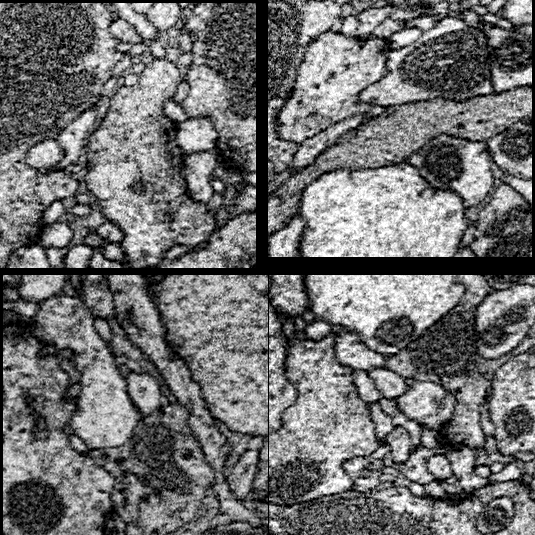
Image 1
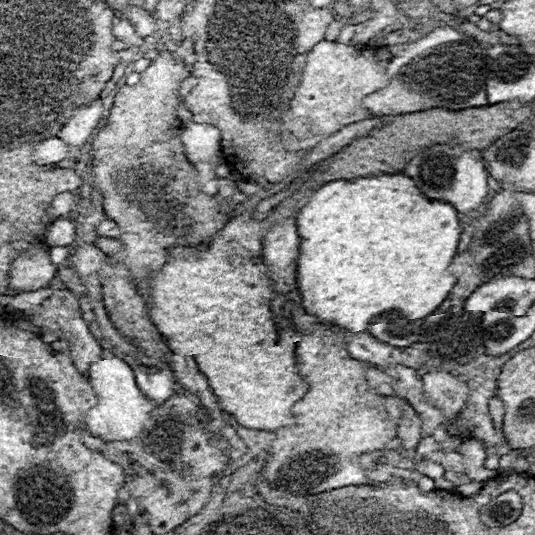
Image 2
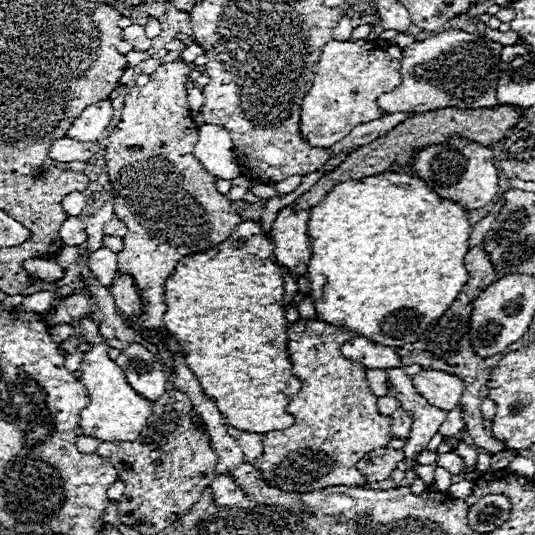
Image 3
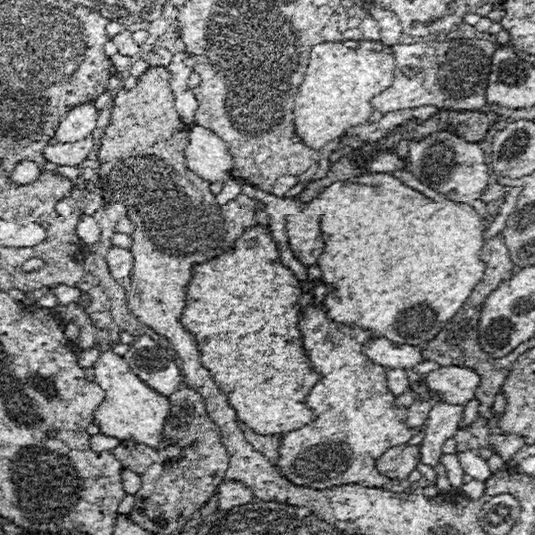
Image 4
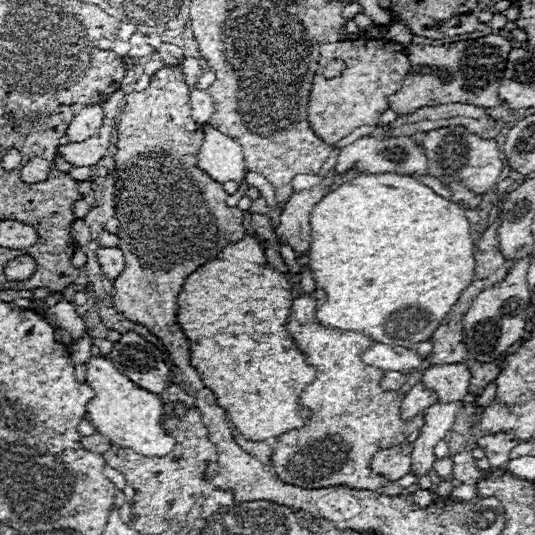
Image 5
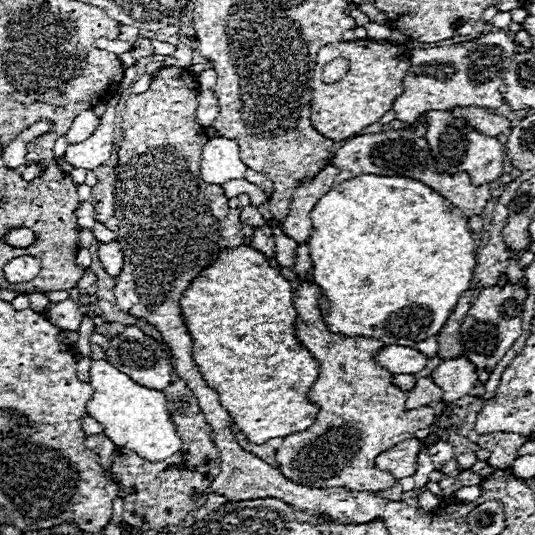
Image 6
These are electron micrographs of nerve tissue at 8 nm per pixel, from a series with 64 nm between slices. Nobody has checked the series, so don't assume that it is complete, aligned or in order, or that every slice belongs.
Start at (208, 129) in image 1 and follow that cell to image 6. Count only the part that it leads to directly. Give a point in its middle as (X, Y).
(221, 162)

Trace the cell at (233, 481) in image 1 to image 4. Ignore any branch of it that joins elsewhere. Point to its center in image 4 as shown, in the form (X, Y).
(232, 494)

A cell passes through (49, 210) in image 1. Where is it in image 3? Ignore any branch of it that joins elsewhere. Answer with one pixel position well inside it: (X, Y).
(74, 205)

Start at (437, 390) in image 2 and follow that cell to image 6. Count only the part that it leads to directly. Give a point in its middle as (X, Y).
(457, 376)

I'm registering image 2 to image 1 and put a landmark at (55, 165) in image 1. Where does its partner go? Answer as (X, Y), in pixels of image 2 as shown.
(57, 162)

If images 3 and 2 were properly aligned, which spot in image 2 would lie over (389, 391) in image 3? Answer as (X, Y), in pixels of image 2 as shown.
(399, 391)

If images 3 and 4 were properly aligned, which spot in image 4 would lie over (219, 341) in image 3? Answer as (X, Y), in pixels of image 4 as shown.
(231, 339)

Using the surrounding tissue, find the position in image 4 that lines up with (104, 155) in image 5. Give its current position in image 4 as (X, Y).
(92, 157)

